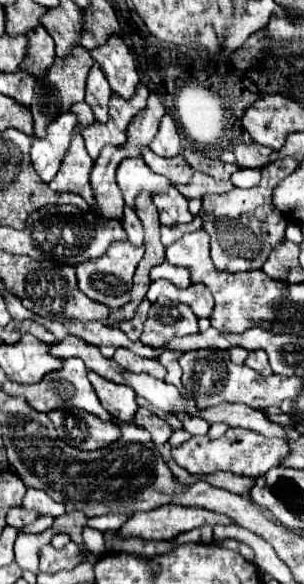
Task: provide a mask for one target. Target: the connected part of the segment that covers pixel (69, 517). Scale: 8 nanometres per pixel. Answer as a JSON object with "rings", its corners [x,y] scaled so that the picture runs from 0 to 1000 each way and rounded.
{"rings":[[[224,877],[224,880],[178,890],[171,908],[178,908],[178,914],[191,914],[191,911],[230,914],[230,921],[243,928],[270,932],[270,904],[283,901],[283,890],[289,887],[276,884],[276,877]]]}

